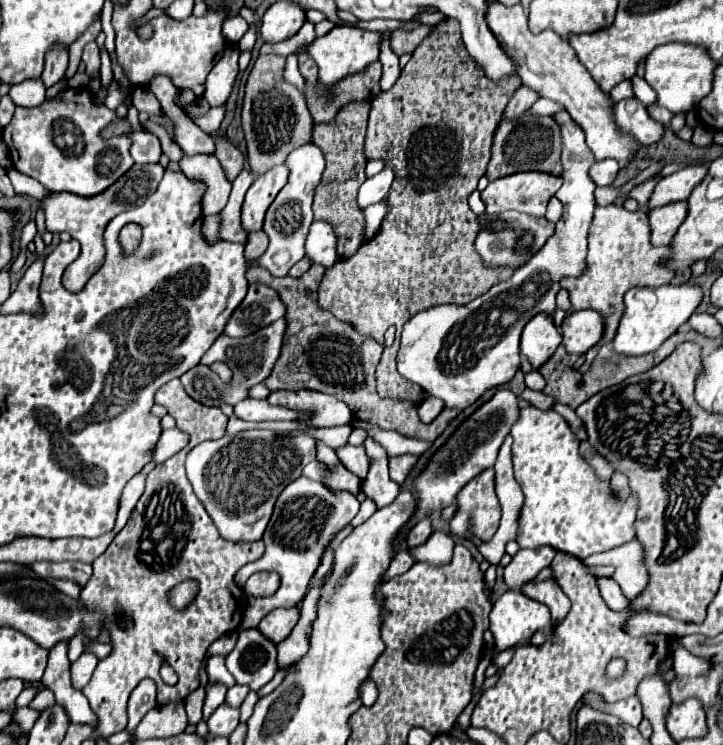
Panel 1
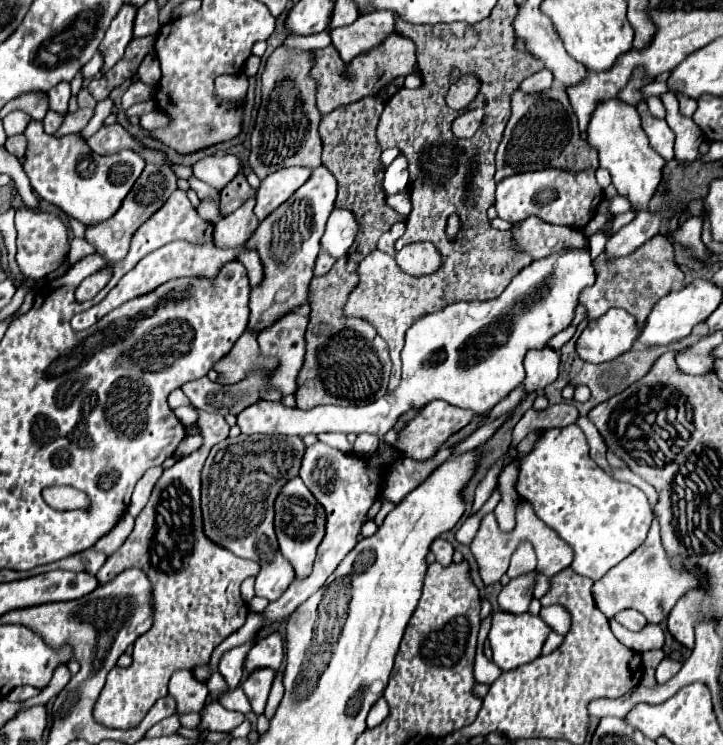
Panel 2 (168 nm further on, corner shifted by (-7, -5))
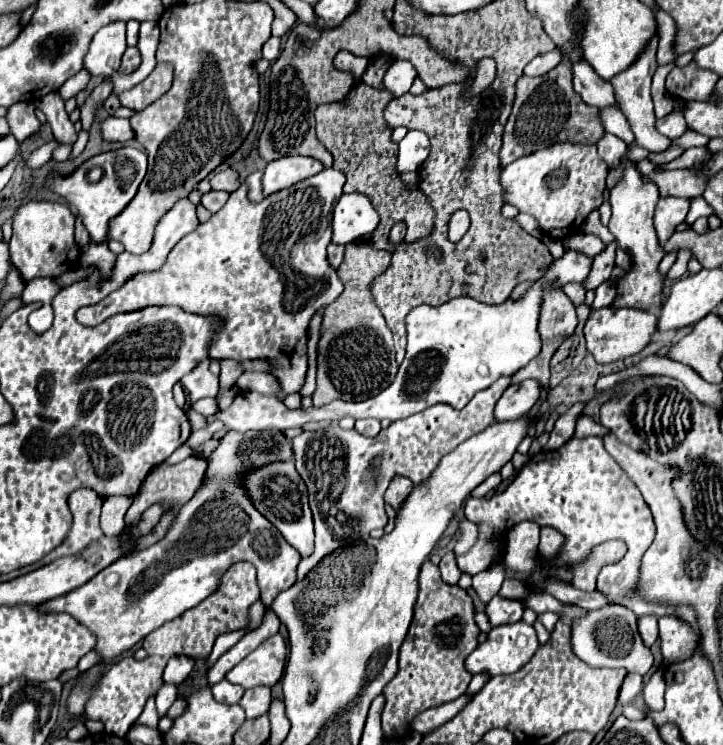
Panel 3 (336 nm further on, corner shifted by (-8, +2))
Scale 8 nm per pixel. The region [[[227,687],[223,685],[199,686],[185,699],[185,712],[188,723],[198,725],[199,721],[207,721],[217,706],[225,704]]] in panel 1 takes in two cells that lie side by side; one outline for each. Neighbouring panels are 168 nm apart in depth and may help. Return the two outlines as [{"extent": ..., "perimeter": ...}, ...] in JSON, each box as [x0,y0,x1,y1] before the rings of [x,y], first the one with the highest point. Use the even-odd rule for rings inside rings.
[{"extent":[203,684,227,721],"perimeter":[[[207,684],[205,690],[206,696],[203,706],[203,719],[204,721],[207,721],[207,719],[212,714],[212,712],[214,712],[217,706],[225,704],[227,687],[224,687],[223,685],[220,684],[216,685]]]},{"extent":[185,686,205,725],"perimeter":[[[199,686],[185,699],[185,712],[188,723],[198,725],[199,721],[203,719],[205,696],[205,687]]]}]

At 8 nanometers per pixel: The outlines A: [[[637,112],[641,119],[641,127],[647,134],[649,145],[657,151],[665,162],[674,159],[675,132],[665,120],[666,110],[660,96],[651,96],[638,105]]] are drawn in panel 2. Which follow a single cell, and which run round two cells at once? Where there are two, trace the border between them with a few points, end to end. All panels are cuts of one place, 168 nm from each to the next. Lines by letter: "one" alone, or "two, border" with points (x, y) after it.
A: two, border (646, 102), (648, 110), (663, 120)

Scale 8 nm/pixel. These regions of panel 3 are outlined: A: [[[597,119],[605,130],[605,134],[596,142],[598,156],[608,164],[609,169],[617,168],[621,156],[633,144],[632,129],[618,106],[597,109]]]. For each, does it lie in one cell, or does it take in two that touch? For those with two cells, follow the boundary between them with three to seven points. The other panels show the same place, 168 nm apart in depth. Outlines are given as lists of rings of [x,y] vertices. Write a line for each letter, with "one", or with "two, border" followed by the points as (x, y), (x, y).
A: two, border (605, 132), (614, 133), (628, 146)

